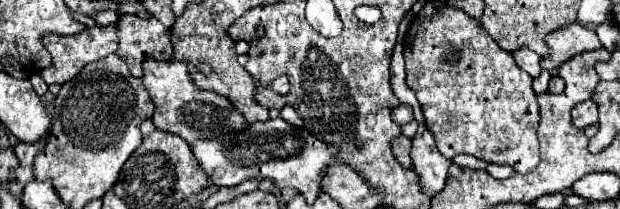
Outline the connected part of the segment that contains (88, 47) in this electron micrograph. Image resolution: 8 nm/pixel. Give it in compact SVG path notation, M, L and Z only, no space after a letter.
M96 25L96 27L84 29L78 35L70 35L70 37L62 37L62 35L56 35L56 33L48 33L44 37L44 45L46 45L46 49L52 55L52 65L42 71L42 77L44 77L44 81L48 85L52 85L52 83L60 83L62 85L62 83L70 81L72 77L76 77L78 71L84 65L88 65L92 61L98 61L98 59L104 59L106 55L114 53L116 47L118 47L118 37L116 37L116 27L110 27L110 25L108 27L98 27Z

